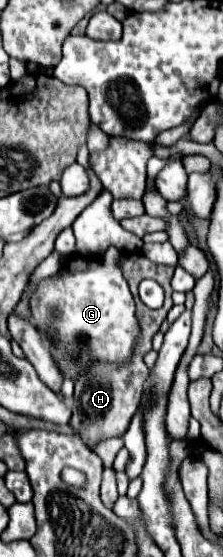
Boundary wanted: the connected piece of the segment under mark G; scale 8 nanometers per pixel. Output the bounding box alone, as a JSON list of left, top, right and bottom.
[30,247,140,379]

